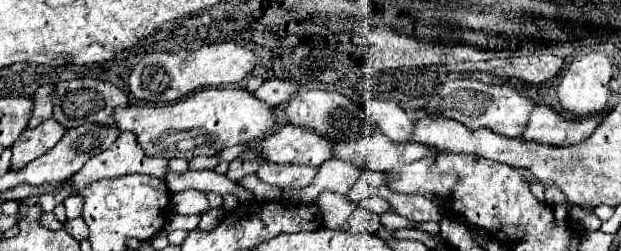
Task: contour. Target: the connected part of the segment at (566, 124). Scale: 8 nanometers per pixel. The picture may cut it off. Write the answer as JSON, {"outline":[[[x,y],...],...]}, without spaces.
{"outline":[[[536,106],[530,124],[522,134],[524,142],[540,142],[550,146],[568,146],[586,140],[596,126],[604,120],[604,116],[588,116],[582,120],[562,118],[550,106]]]}

